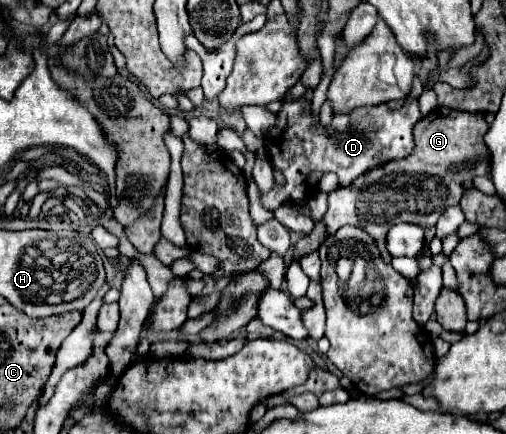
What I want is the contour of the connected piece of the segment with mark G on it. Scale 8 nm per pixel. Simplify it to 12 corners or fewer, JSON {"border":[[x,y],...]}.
{"border":[[435,108],[409,156],[329,194],[327,236],[435,226],[489,174],[481,112]]}

